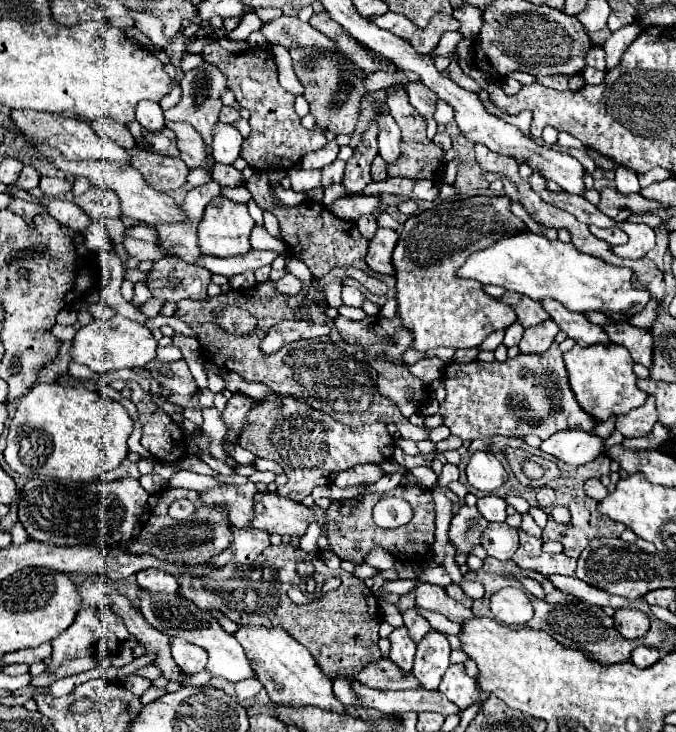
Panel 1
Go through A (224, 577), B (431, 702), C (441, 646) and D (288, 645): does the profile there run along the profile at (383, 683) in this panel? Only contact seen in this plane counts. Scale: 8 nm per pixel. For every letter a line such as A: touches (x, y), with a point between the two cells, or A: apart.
A: touches (366, 664)
B: touches (382, 689)
C: touches (416, 680)
D: apart

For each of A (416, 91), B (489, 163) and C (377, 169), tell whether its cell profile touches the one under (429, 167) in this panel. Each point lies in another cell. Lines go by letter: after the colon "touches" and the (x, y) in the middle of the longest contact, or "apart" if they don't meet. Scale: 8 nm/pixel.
A: touches (418, 113)
B: apart
C: touches (386, 170)

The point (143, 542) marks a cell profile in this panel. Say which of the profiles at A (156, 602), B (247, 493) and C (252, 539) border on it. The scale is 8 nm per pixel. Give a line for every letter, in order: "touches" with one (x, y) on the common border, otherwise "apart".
A: apart
B: touches (215, 506)
C: touches (224, 549)

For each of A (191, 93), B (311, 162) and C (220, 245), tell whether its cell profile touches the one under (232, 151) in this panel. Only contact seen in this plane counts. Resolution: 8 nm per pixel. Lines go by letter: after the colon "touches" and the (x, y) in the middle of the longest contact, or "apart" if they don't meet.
A: touches (211, 142)
B: apart
C: apart

